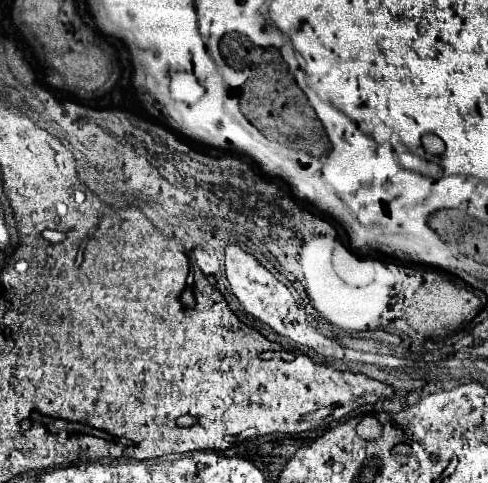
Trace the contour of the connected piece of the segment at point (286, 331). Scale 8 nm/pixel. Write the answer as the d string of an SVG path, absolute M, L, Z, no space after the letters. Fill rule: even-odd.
M229 245L225 249L225 267L227 267L227 281L231 283L231 291L241 301L243 309L249 315L257 317L259 321L267 323L279 335L289 337L295 343L299 343L297 341L299 333L305 333L305 327L311 325L311 323L307 323L307 315L295 303L291 291L281 281L277 281L253 255L245 253L243 249L239 249L235 245Z

